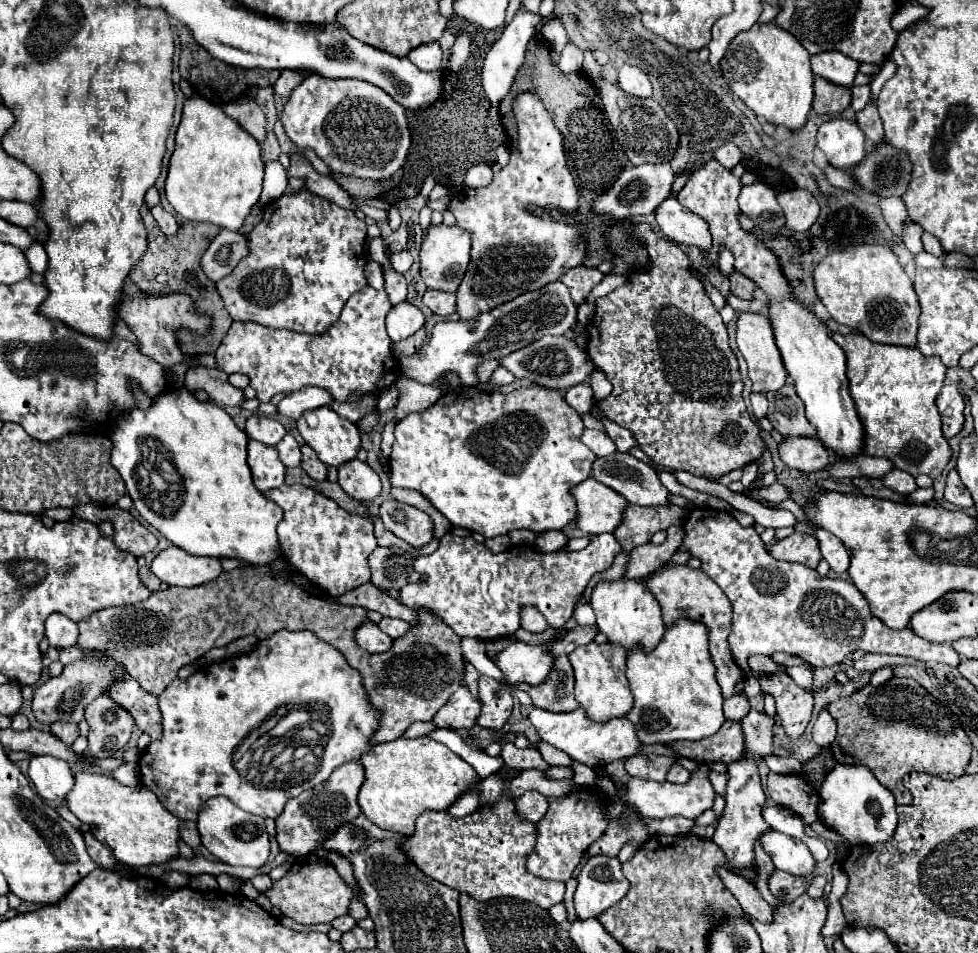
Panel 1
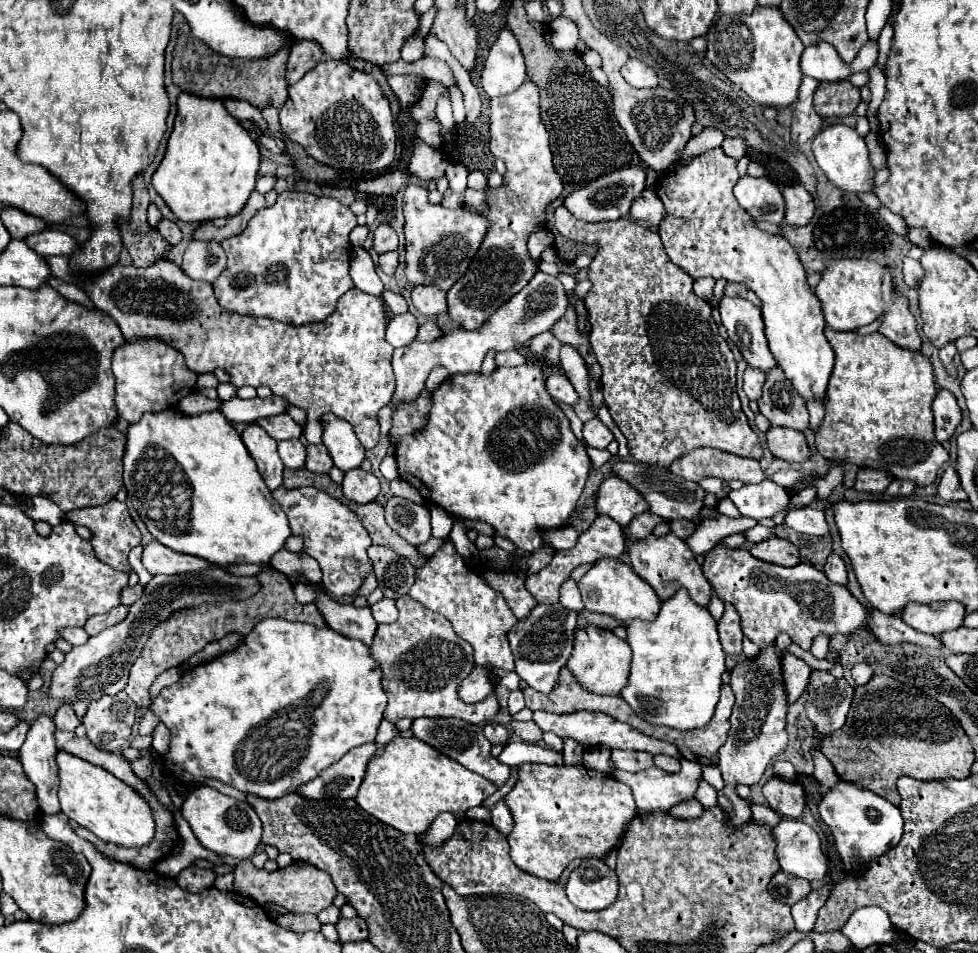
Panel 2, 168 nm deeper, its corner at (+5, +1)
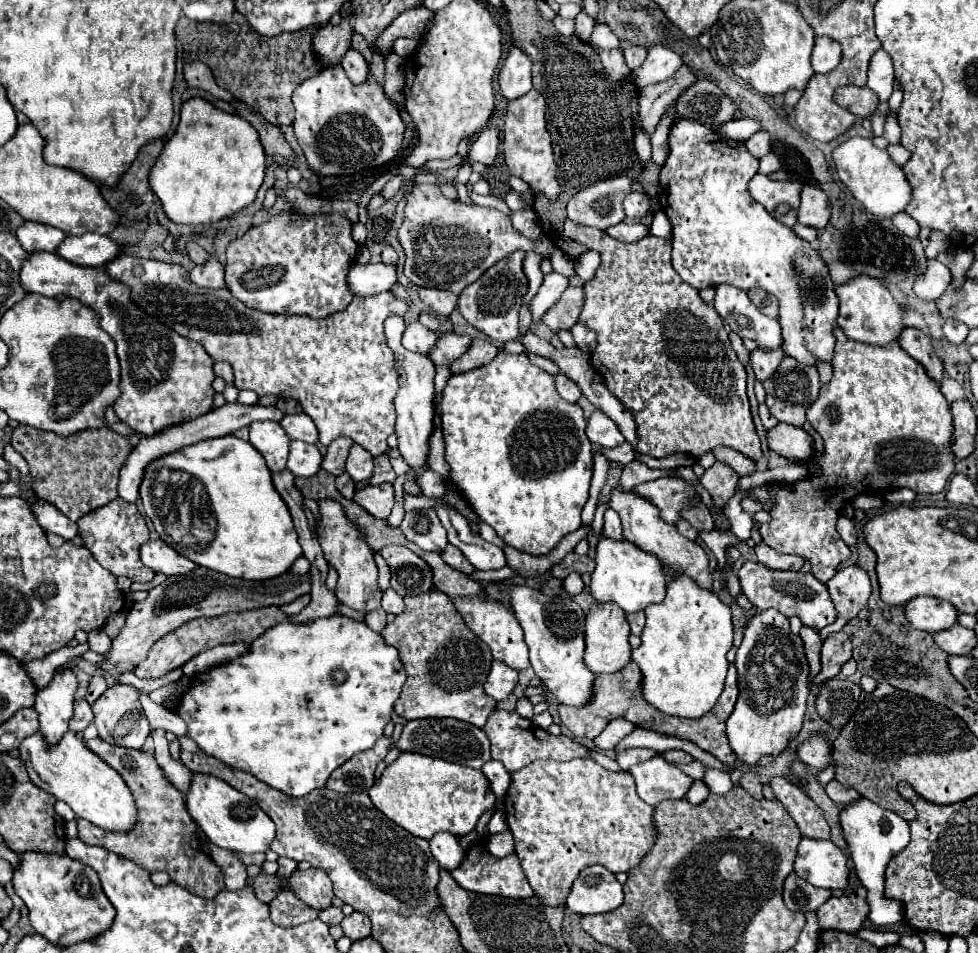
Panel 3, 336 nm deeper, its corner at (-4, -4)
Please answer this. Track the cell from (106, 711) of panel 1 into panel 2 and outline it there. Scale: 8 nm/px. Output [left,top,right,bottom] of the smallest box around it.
[83,690,137,752]

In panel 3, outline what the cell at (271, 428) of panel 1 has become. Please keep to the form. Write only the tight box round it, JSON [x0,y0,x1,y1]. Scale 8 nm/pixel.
[282,413,318,443]

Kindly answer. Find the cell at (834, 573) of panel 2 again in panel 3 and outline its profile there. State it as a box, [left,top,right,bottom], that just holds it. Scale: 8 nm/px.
[826,565,872,633]

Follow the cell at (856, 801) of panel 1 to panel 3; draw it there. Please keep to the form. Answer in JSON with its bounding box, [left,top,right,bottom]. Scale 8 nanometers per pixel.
[840,799,910,925]

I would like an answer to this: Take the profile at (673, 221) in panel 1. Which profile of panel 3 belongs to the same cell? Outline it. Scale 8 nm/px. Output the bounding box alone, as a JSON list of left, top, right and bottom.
[624,193,648,219]

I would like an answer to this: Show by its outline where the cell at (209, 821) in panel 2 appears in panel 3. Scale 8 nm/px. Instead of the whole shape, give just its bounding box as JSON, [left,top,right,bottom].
[186,773,276,853]

